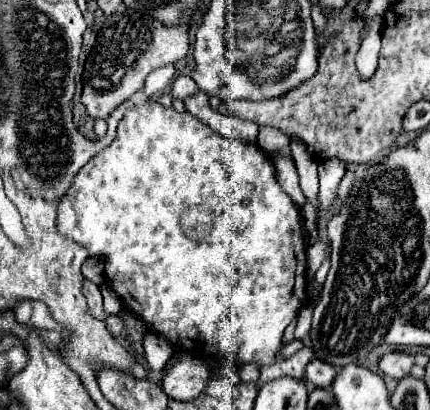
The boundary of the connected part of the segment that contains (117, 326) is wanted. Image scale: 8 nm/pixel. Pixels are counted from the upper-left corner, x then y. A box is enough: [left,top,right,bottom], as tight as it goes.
[106,315,126,335]

